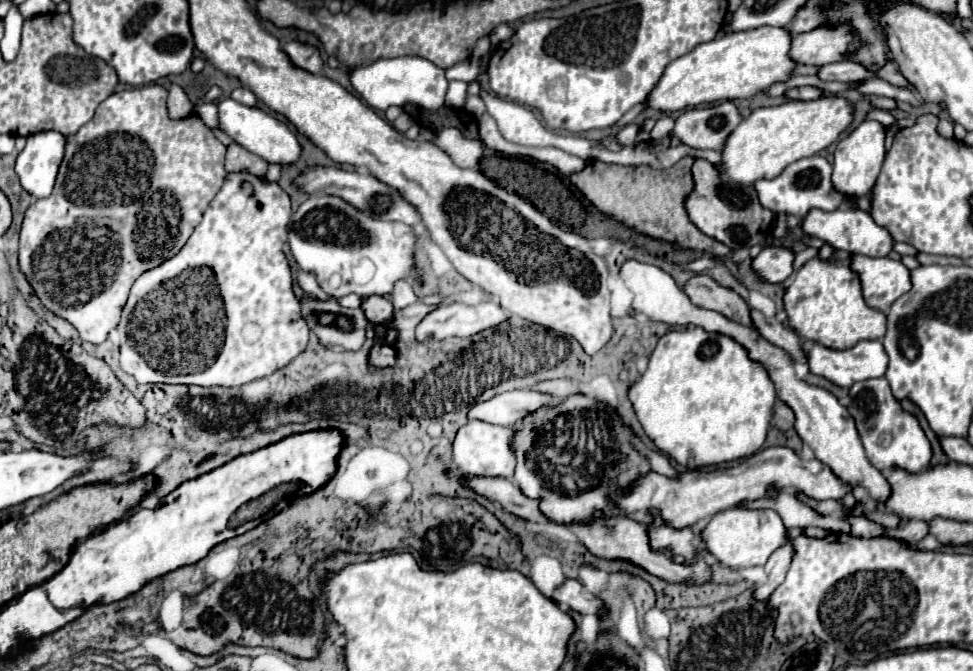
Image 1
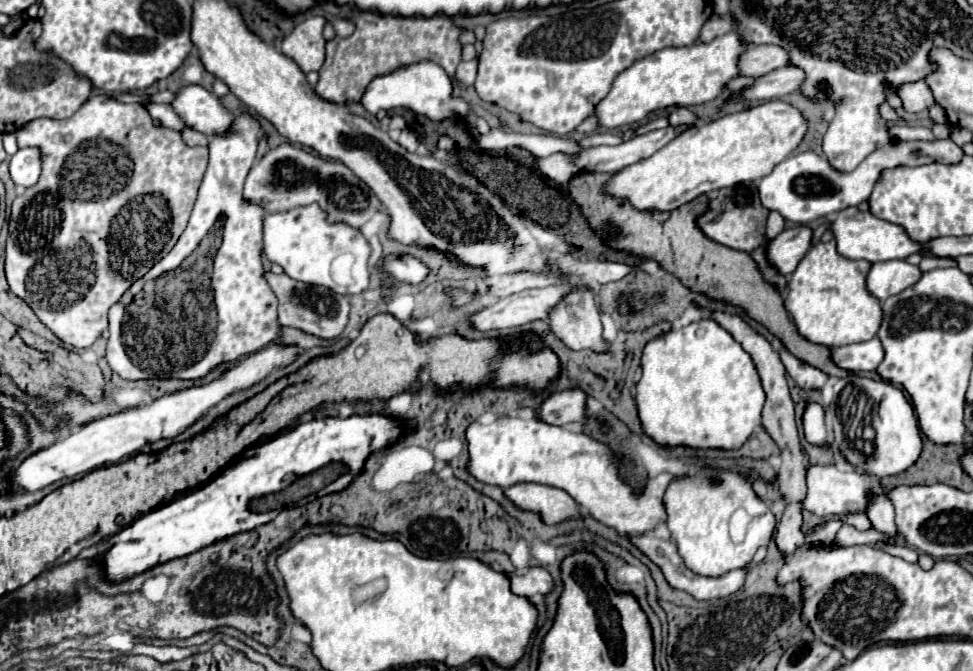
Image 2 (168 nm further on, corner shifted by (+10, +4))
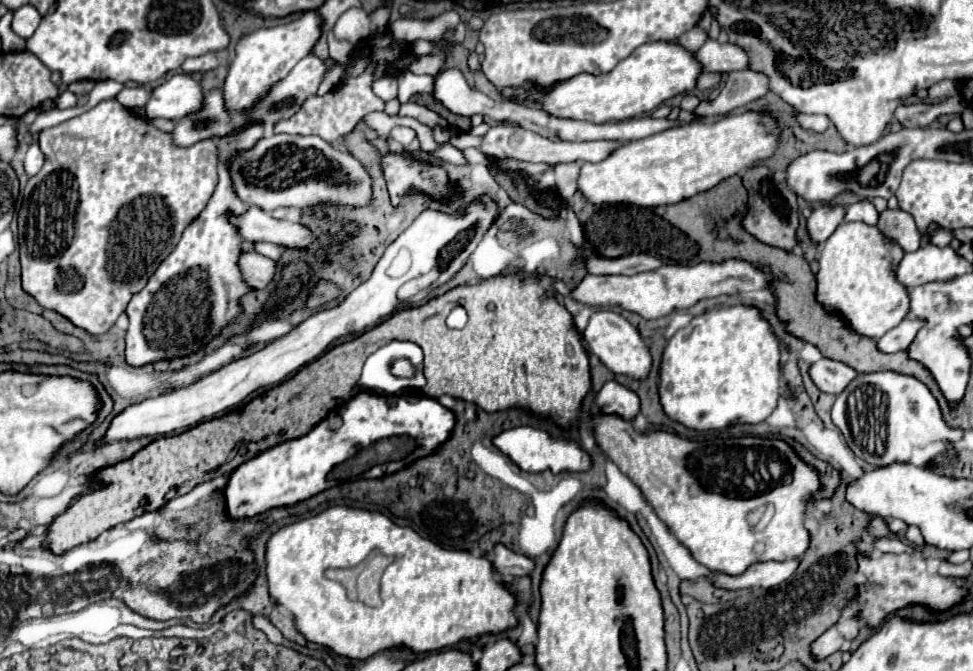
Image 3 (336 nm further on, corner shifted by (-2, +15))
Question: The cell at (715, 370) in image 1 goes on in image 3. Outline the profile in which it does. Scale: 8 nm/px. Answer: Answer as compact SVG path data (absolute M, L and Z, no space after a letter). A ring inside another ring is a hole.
M732 305L732 307L716 307L706 315L698 315L690 321L688 327L680 329L666 345L660 371L662 385L660 397L664 413L682 423L684 427L696 431L708 429L724 429L736 423L762 423L774 411L778 403L780 389L780 365L782 365L782 343L780 337L774 335L772 325L760 313L758 307L752 305Z

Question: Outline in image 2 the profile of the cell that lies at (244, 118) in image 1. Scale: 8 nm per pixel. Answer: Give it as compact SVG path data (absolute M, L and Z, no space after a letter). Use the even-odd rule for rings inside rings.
M202 86L182 88L174 102L174 110L186 122L188 128L204 132L208 136L226 134L234 126L234 114L220 102L220 98Z

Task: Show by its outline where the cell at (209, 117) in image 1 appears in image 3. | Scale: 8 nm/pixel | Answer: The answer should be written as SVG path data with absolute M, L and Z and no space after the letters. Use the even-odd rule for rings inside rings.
M124 87L118 95L116 101L122 103L124 107L142 107L144 101L148 101L148 87Z

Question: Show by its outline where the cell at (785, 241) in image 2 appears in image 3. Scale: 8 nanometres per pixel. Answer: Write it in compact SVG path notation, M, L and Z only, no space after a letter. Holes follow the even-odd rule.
M820 205L808 217L808 231L814 243L824 243L836 227L844 221L846 209L842 205Z

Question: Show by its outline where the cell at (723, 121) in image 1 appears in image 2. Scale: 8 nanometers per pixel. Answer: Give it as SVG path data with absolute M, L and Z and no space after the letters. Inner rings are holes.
M674 108L668 120L670 120L670 126L678 128L678 126L692 126L692 124L698 124L698 122L700 122L700 116L694 114L694 112L688 110L688 108Z

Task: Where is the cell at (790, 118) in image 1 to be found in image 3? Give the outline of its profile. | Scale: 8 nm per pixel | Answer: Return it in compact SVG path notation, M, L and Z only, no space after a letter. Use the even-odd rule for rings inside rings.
M746 111L742 115L722 117L718 123L690 123L640 141L628 141L618 145L606 159L598 163L584 163L578 175L578 191L592 205L618 205L630 203L638 207L658 207L680 203L702 191L712 189L720 181L740 173L756 161L768 159L778 147L778 123L772 115L760 115Z

